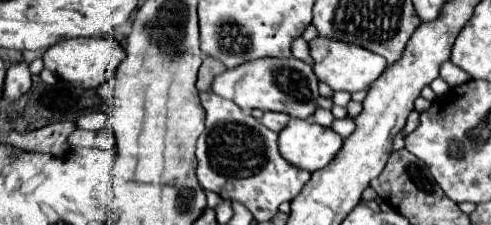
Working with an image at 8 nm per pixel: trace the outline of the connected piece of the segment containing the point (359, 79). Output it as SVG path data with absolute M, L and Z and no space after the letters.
M315 37L313 41L309 41L309 55L313 59L313 71L317 75L319 81L327 83L333 91L361 91L367 89L387 67L387 61L377 55L371 53L359 45L351 45L345 41L333 41L327 37Z

